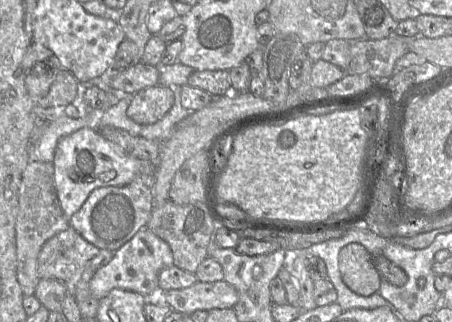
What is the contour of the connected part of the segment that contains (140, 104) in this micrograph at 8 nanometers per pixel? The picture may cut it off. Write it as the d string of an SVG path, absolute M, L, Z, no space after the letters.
M160 84L148 87L131 95L127 115L138 124L154 124L168 113L174 100L171 87Z

